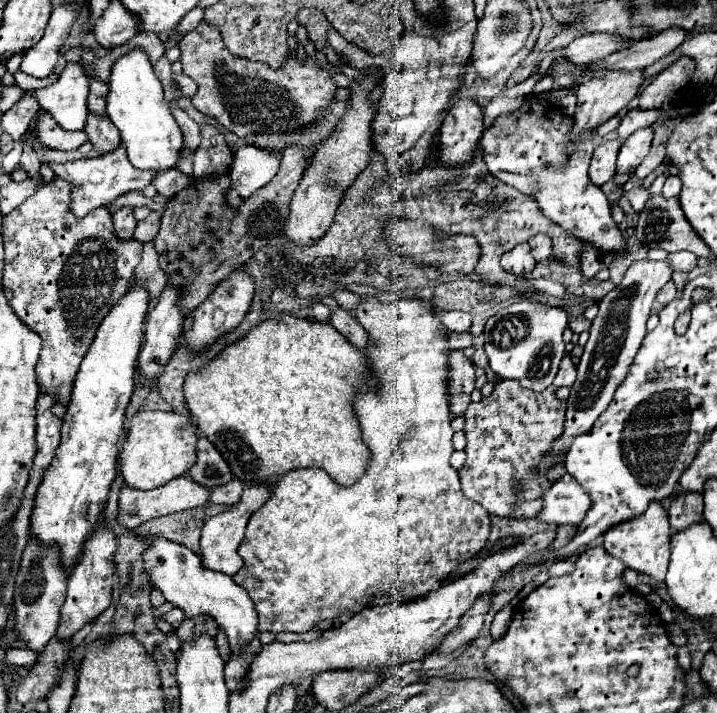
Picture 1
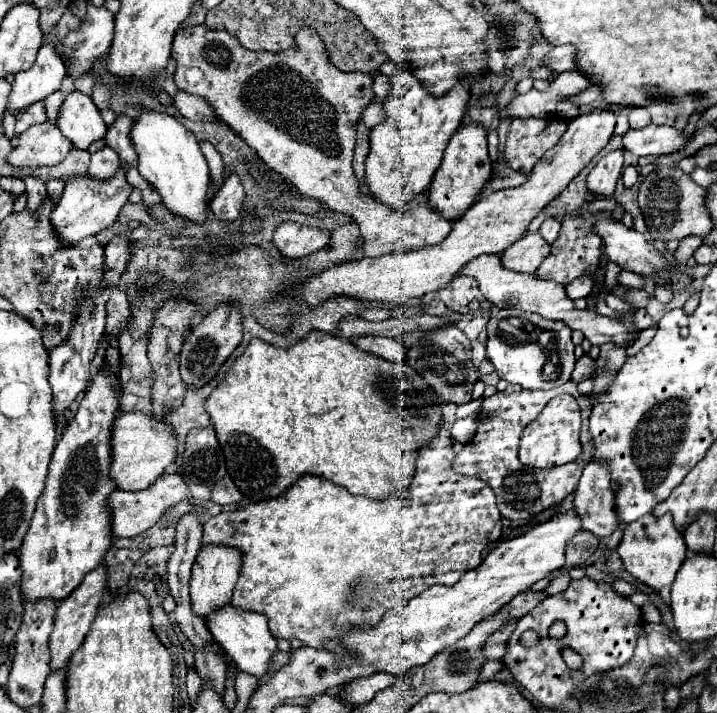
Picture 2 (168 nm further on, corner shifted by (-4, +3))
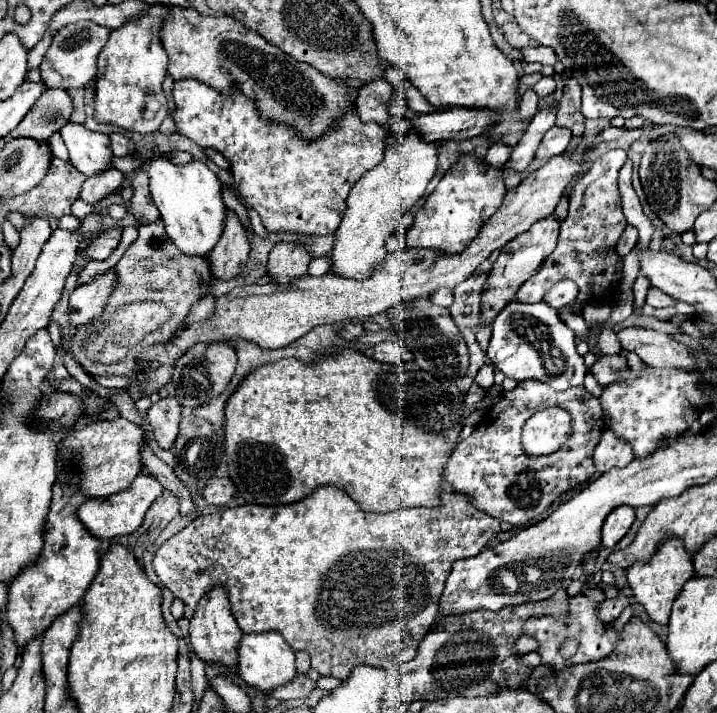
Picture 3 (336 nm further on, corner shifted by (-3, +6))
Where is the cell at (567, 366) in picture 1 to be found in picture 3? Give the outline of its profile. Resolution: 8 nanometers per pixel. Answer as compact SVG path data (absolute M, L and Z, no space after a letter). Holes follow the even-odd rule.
M603 355L601 359L595 361L595 365L589 369L589 373L601 383L609 385L619 377L619 369L627 369L627 359L625 355Z

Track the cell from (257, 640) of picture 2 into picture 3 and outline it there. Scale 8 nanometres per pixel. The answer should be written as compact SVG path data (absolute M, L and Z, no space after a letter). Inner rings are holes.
M263 631L263 633L243 633L239 647L237 647L237 669L239 677L257 689L269 693L271 689L289 683L295 677L295 651L287 645L287 641L277 631Z

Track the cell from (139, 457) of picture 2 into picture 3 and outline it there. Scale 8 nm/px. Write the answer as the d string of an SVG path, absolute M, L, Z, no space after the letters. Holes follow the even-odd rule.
M115 417L111 421L95 421L81 431L69 433L61 441L63 459L73 459L79 463L83 479L81 489L89 497L105 497L127 489L143 471L143 443L143 429L125 417Z

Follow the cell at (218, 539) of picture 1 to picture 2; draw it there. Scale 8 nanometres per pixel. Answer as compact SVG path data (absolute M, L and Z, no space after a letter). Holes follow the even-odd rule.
M204 546L196 556L190 580L190 596L192 596L192 612L208 620L210 614L230 604L234 584L240 572L240 552L236 548L220 548L220 546Z

